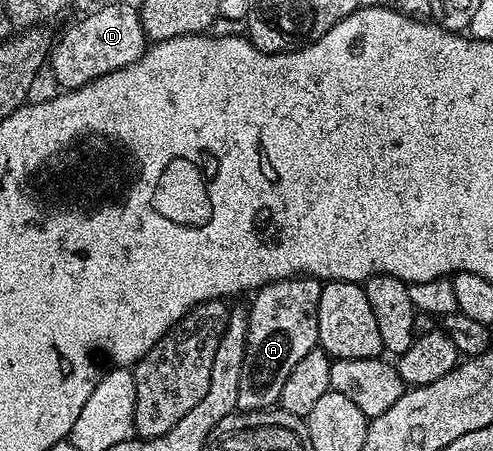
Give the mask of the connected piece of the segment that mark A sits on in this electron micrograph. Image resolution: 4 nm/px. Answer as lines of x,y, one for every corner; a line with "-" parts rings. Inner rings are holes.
295,275
293,279
279,279
267,283
251,296
252,307
248,312
248,340
246,341
246,361
242,361
242,382
238,385
238,408
241,412
272,409
279,404
282,385
290,377
290,369
306,357
319,344
318,337
318,297
322,283
319,279

